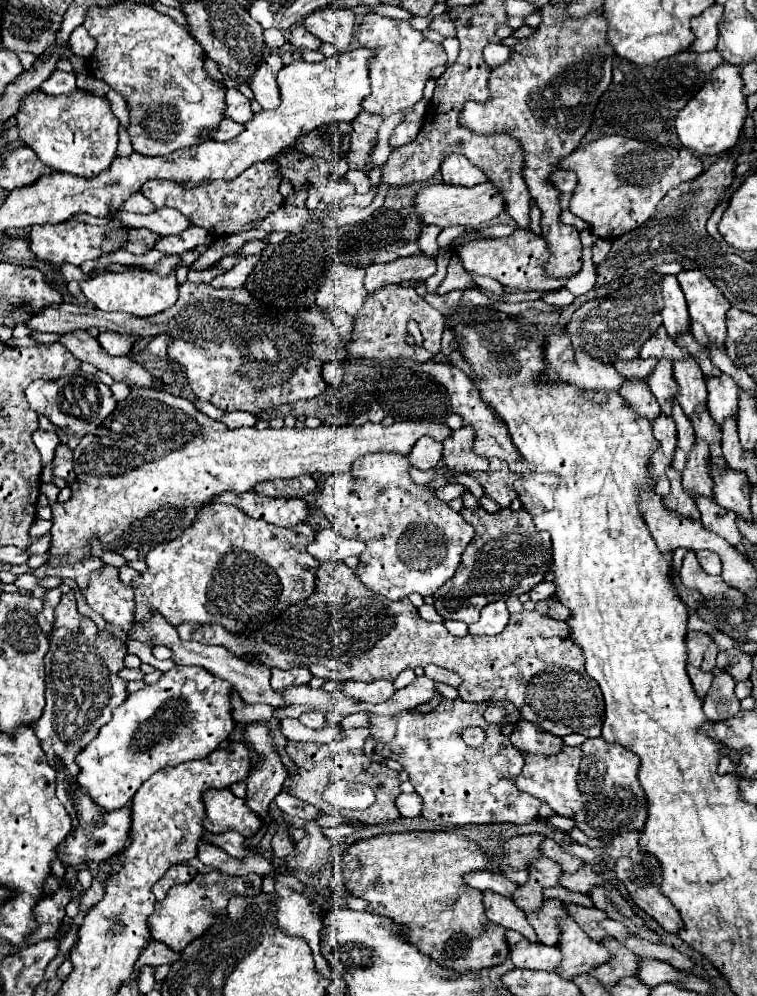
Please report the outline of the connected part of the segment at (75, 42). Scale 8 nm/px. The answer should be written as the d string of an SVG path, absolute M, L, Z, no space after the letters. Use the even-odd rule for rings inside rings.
M79 26L77 30L73 30L69 44L71 44L71 50L81 58L89 58L95 50L95 40L89 36L85 26Z

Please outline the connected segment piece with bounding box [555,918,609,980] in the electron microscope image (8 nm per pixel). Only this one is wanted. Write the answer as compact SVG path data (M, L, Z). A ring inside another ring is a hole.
M559 918L559 928L561 928L561 936L557 946L563 954L563 960L555 972L561 978L571 980L573 976L589 972L609 960L605 946L601 946L599 942L593 942L583 932L583 928L571 918Z

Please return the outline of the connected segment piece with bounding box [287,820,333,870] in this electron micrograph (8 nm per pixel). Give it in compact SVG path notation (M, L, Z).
M315 820L305 822L307 836L301 842L295 842L295 856L287 858L287 866L293 870L315 870L323 868L325 860L329 858L329 850L333 848L331 842L325 838L323 828L315 824Z

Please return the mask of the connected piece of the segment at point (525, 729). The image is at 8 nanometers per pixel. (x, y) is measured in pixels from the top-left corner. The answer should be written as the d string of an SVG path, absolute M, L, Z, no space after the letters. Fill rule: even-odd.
M519 716L515 722L515 732L509 738L513 746L529 754L553 754L563 746L563 740L559 736L541 730L541 726L525 720L523 716Z

